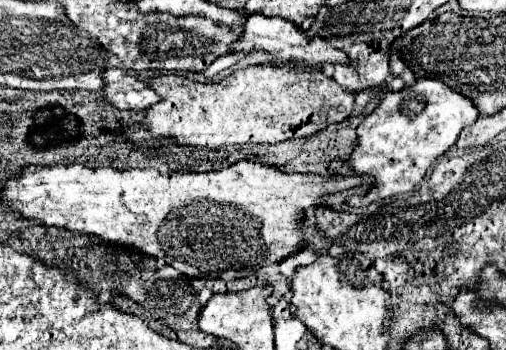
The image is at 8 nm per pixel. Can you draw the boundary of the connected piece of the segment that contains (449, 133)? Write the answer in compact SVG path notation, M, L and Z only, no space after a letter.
M420 78L410 88L386 92L374 112L356 128L358 144L346 160L356 174L374 178L374 186L364 194L364 200L410 192L424 178L430 164L456 142L462 128L476 122L476 118L476 106L440 80Z

